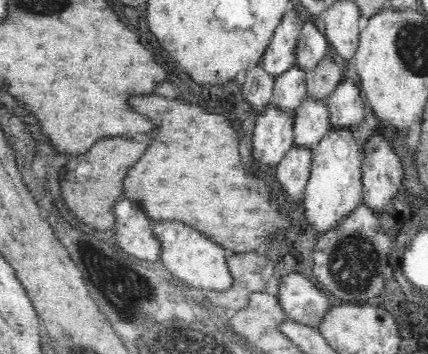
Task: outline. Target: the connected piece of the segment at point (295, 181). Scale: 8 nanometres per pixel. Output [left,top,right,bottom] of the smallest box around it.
[277,144,313,201]

